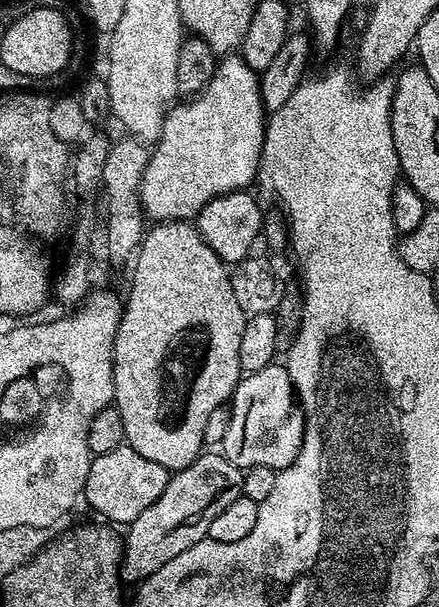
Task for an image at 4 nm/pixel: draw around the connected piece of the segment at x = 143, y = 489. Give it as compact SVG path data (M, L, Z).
M123 445L93 458L82 499L101 515L101 520L112 525L127 525L134 521L134 517L138 517L138 513L162 497L162 489L166 489L169 478L170 472L165 467L142 457L142 453L134 448Z

